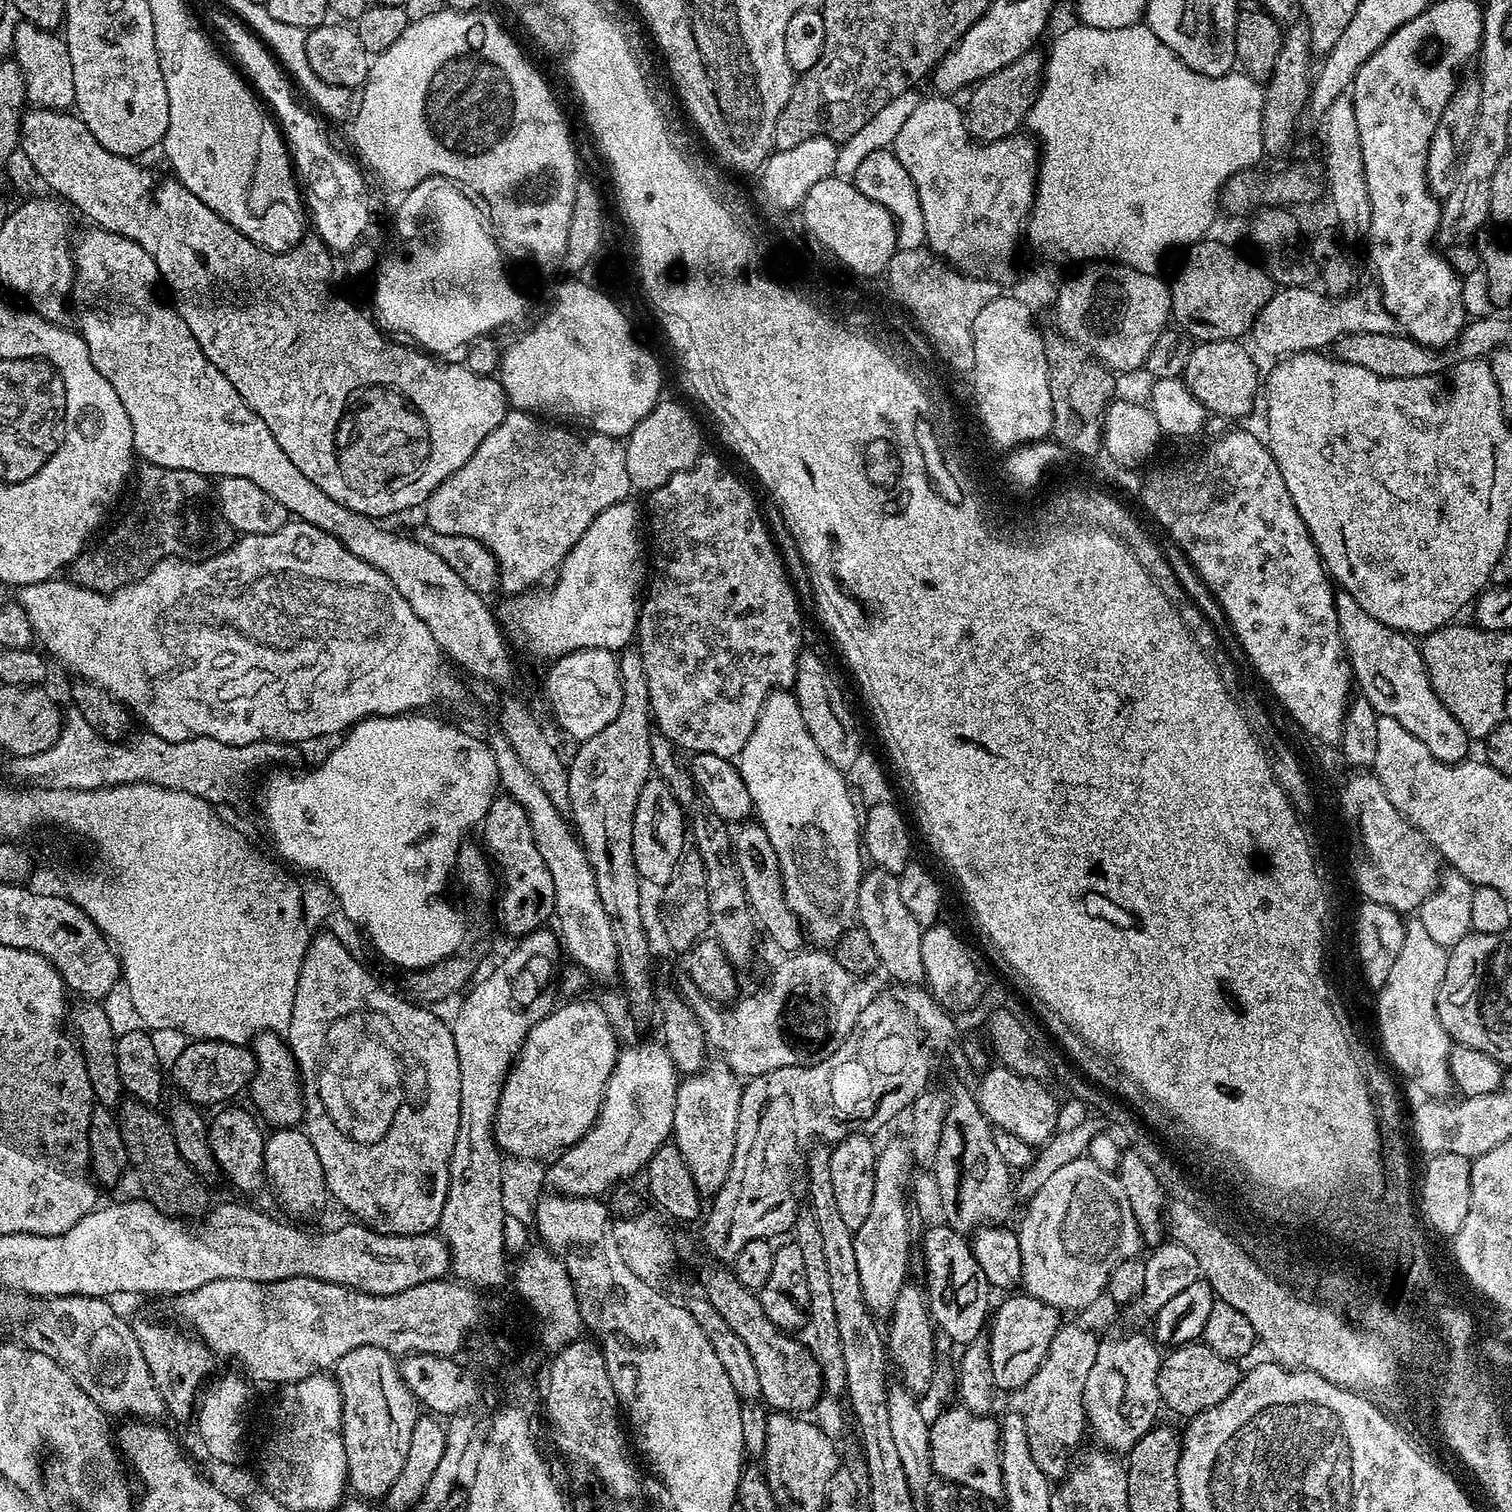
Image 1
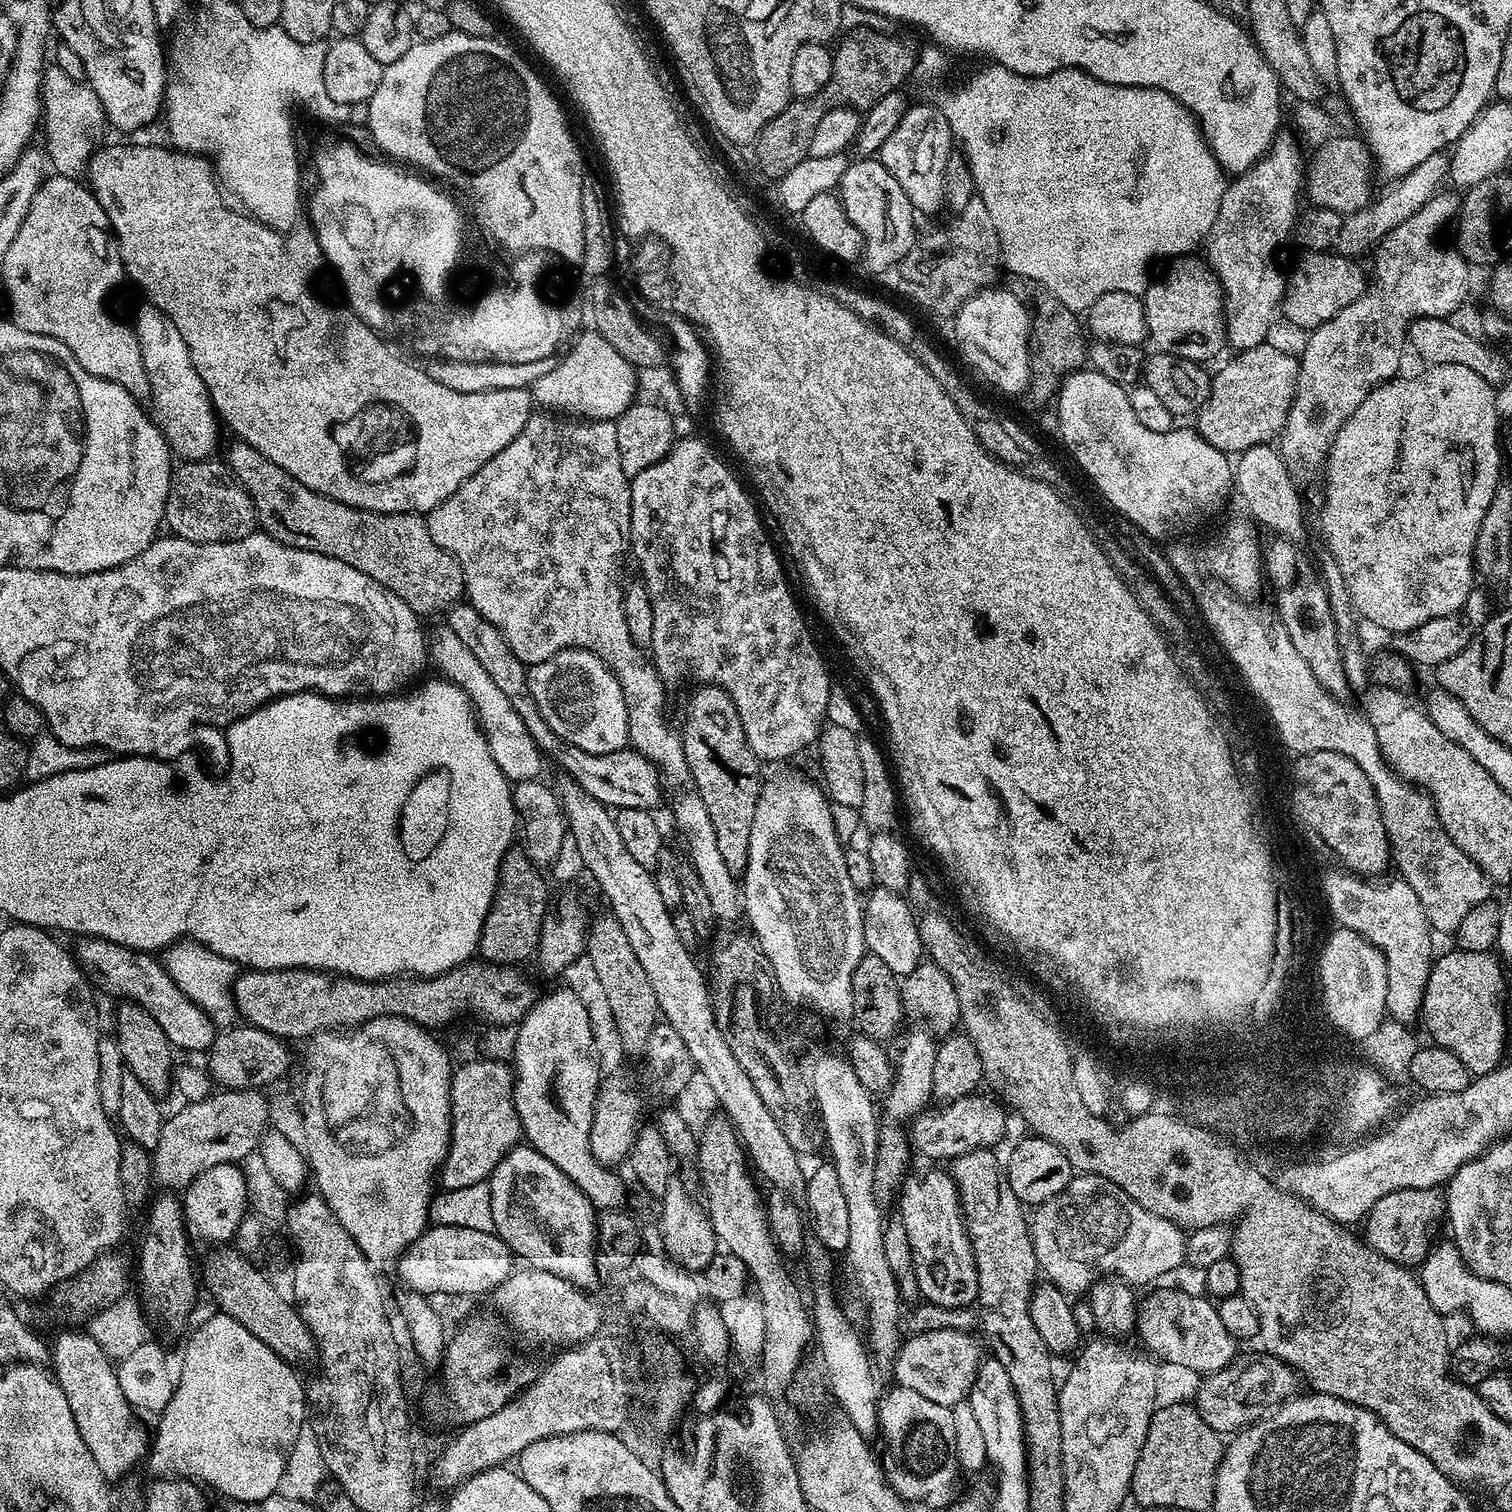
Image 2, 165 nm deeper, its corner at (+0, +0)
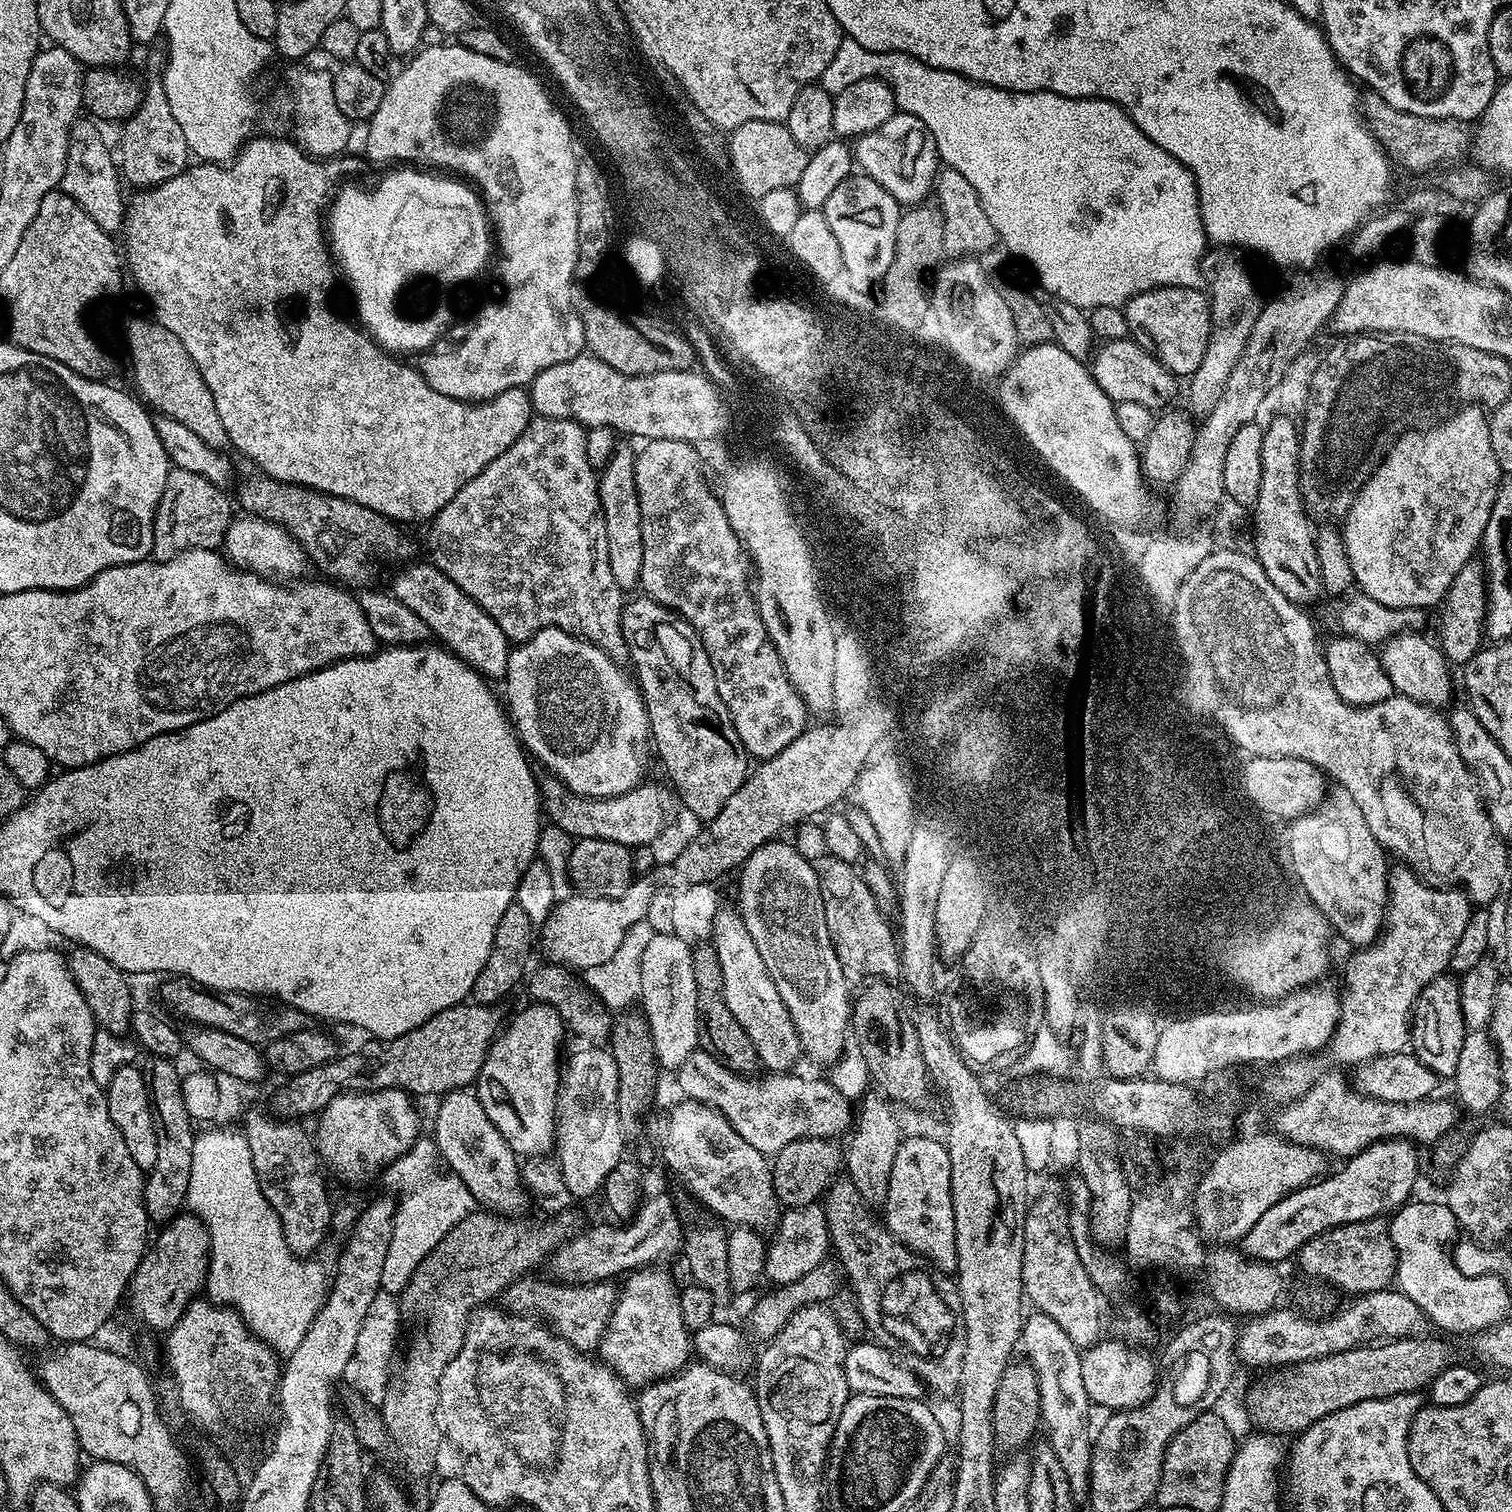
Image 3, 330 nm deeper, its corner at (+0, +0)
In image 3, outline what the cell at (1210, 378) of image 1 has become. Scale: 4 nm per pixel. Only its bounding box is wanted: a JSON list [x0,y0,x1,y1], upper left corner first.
[1090,338,1177,410]

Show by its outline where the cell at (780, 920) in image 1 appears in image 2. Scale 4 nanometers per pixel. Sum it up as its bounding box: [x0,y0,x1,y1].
[684,686,762,877]

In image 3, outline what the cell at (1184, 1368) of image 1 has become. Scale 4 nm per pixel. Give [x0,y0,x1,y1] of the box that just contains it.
[1244,1338,1458,1438]

